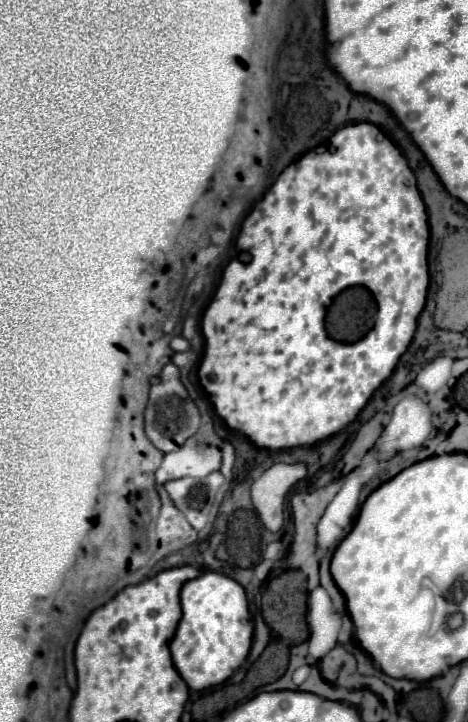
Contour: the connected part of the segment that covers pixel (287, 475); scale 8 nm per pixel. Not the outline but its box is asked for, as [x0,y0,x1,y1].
[252,463,306,533]

